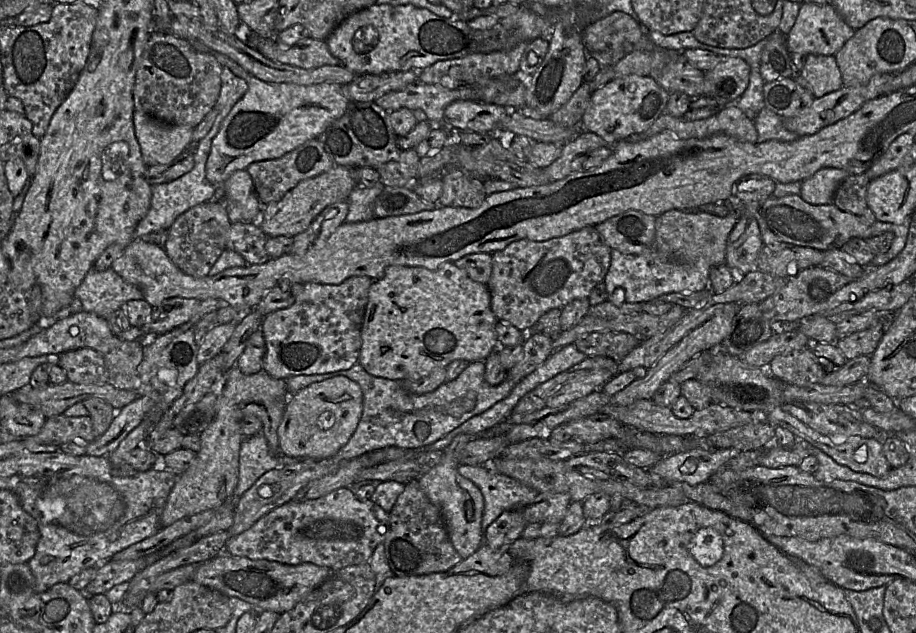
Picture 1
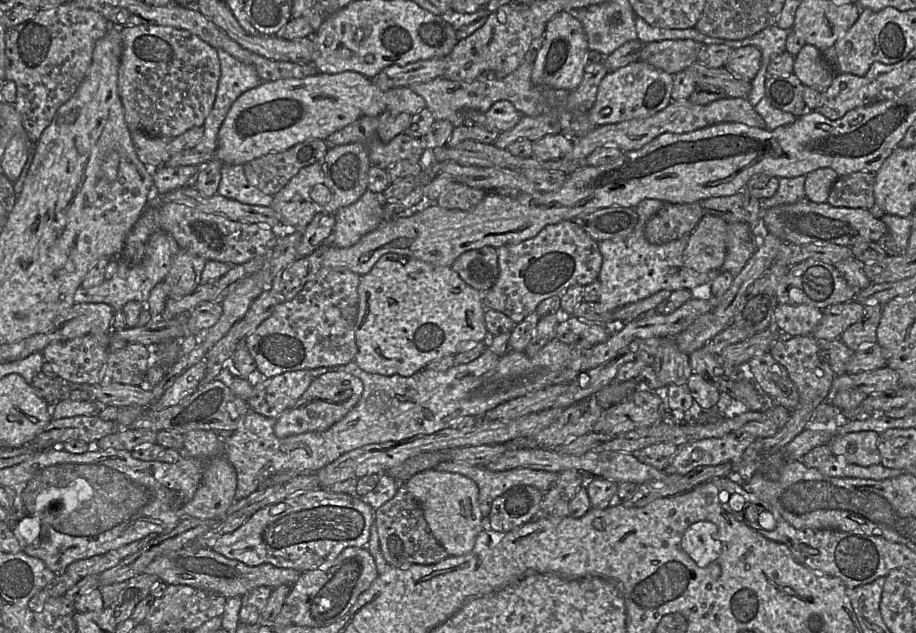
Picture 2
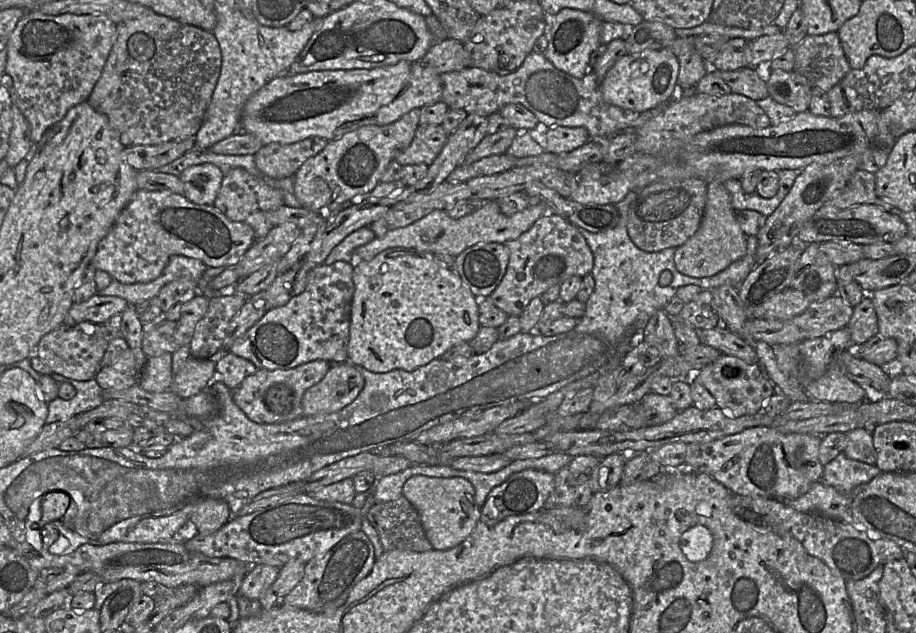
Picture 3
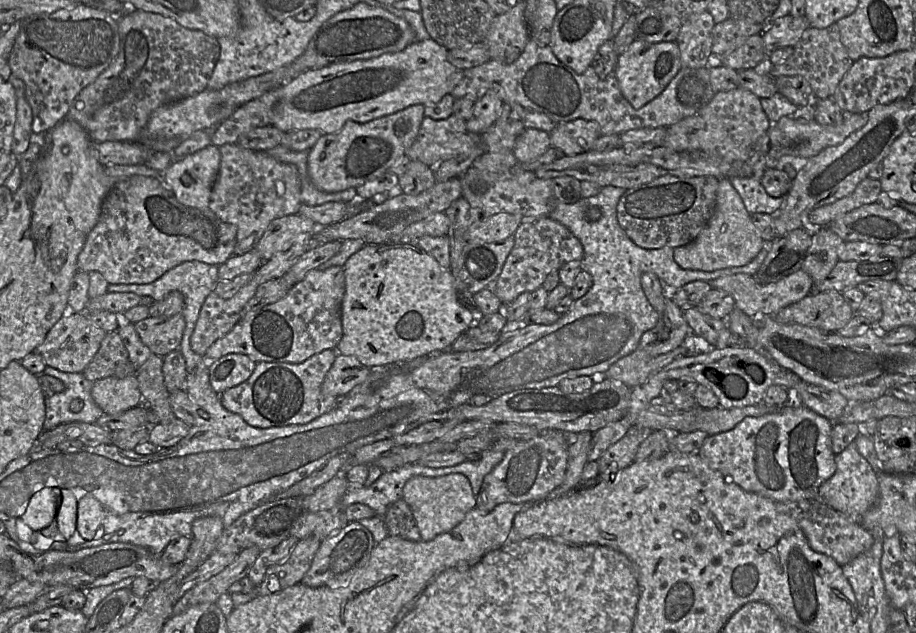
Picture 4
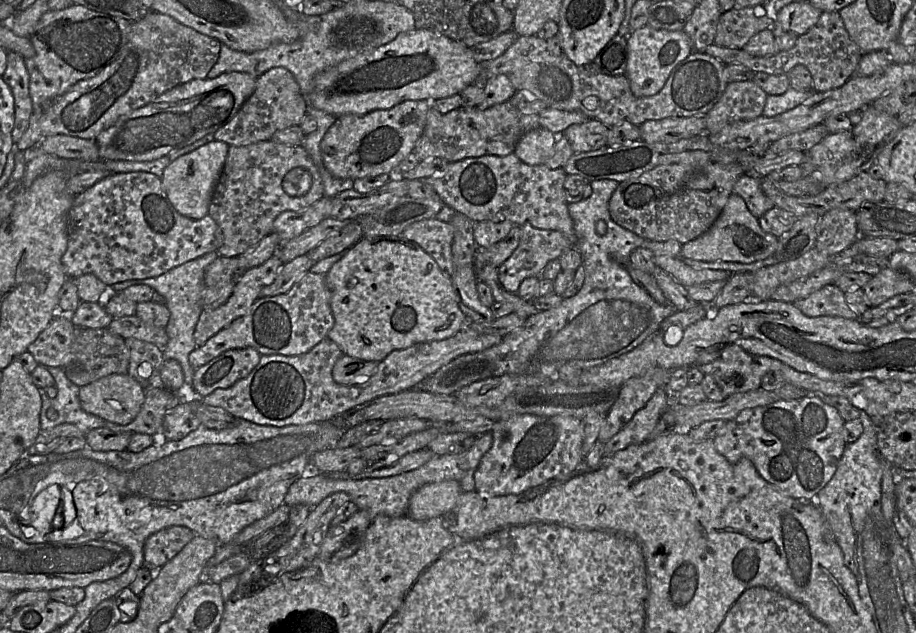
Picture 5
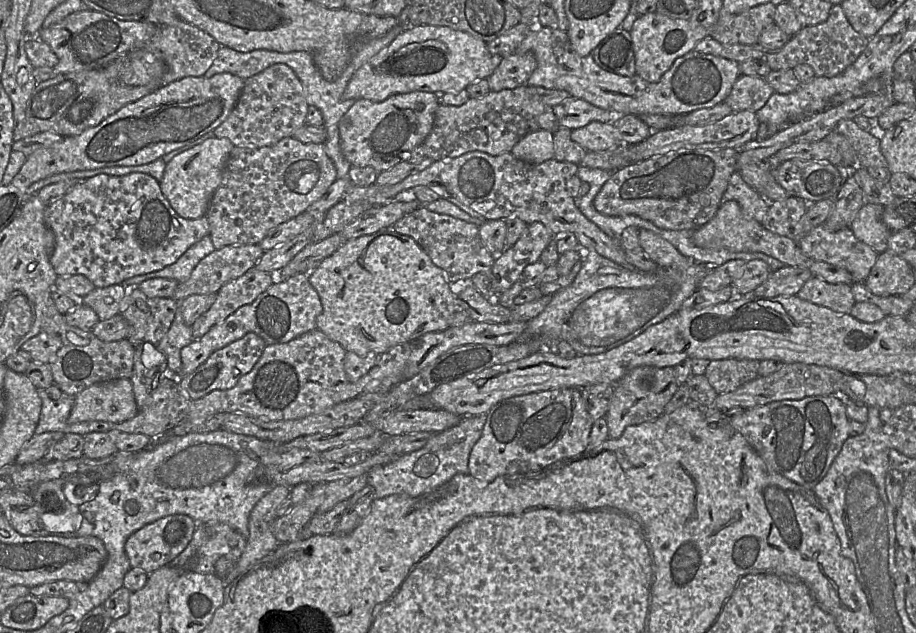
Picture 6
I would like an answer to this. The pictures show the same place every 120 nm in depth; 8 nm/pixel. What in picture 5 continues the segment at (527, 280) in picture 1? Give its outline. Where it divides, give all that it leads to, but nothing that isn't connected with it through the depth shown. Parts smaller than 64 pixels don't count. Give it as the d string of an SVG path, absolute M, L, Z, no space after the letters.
M529 222L520 226L518 246L498 268L498 278L508 292L518 291L521 282L528 277L541 277L546 264L573 244L556 230L539 229Z

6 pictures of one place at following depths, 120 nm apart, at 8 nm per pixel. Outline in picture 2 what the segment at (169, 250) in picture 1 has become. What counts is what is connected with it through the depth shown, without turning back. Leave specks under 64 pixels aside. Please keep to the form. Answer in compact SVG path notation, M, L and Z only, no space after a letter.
M180 248L171 263L164 283L169 288L168 299L178 299L192 293L201 283L201 274L207 263L203 257Z

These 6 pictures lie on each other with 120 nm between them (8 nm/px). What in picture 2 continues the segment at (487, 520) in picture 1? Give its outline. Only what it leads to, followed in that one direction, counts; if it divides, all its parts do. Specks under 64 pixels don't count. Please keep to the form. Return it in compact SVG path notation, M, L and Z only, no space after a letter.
M452 461L440 462L435 469L458 473L473 480L479 489L479 507L483 517L489 515L493 500L509 489L519 485L527 485L546 492L560 476L556 472L531 468L492 471L485 467Z

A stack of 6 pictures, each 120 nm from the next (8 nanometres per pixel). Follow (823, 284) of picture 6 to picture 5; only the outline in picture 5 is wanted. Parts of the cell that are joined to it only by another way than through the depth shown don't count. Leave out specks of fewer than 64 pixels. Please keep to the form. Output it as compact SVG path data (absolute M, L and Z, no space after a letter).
M833 284L826 285L792 304L808 317L835 316L852 320L858 318L845 301L844 292Z

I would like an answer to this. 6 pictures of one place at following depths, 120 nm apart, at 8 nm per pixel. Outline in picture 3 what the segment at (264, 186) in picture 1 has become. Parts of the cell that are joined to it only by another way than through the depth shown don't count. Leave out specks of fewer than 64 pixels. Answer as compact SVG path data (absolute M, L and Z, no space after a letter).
M309 137L291 144L269 143L254 154L255 163L267 177L293 177L301 165L321 152L327 143L321 137Z

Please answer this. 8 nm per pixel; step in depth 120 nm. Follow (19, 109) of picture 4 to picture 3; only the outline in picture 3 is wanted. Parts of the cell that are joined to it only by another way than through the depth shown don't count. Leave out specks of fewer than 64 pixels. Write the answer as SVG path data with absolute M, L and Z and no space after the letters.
M15 103L11 104L13 126L9 137L9 147L4 160L14 168L25 158L33 142L31 141L30 124Z

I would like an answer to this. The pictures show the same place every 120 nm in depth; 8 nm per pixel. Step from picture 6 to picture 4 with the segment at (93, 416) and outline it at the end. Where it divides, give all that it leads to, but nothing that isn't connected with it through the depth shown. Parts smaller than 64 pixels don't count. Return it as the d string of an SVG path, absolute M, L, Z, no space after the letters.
M128 375L124 378L110 376L97 380L93 383L91 395L103 413L108 415L120 414L143 403L136 375Z

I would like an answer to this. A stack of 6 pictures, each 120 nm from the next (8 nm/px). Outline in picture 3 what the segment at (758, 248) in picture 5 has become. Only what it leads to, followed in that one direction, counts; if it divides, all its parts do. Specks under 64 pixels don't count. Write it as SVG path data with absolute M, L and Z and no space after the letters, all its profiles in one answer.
M708 183L701 224L695 234L675 250L674 264L680 273L694 278L711 277L745 255L747 236L740 228L734 213L731 195L724 183Z

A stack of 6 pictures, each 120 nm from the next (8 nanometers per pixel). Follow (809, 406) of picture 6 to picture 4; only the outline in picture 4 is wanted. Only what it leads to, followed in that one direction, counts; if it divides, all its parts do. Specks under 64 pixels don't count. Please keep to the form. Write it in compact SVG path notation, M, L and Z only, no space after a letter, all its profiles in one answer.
M791 400L775 413L746 417L732 430L708 436L698 454L747 492L775 502L818 499L819 487L836 470L832 428L832 421Z

